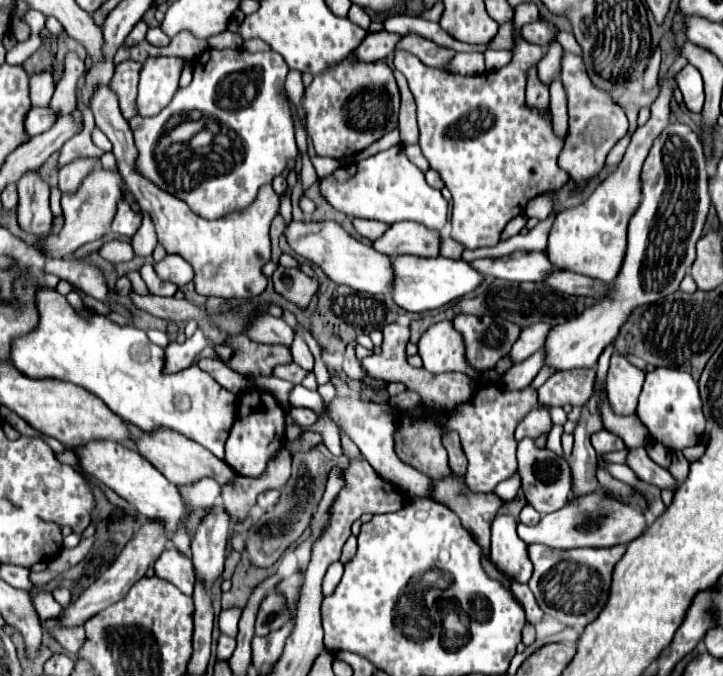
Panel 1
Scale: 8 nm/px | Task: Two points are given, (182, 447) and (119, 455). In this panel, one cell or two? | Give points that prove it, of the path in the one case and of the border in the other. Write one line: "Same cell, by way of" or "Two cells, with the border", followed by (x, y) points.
Two cells, with the border (136, 449), (145, 458), (150, 459), (153, 466), (160, 470), (161, 474), (165, 475), (165, 478), (168, 478), (179, 487)

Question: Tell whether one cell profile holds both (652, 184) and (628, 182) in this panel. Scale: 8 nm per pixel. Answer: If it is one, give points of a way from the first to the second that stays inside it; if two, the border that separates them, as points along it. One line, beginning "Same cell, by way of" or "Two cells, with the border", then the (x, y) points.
Two cells, with the border (623, 262), (627, 251), (628, 225), (640, 204), (642, 192), (640, 175), (643, 164), (651, 151), (655, 138), (659, 136), (672, 120)

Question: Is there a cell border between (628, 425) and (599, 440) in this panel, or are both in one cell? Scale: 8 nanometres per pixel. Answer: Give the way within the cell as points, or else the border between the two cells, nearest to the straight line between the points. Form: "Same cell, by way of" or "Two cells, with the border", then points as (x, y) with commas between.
Two cells, with the border (604, 429), (614, 432), (615, 434), (618, 434), (623, 439), (626, 449)

